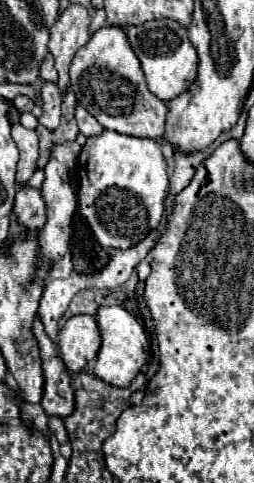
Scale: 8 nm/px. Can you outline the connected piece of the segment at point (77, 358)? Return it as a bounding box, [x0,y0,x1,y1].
[59,315,101,373]

